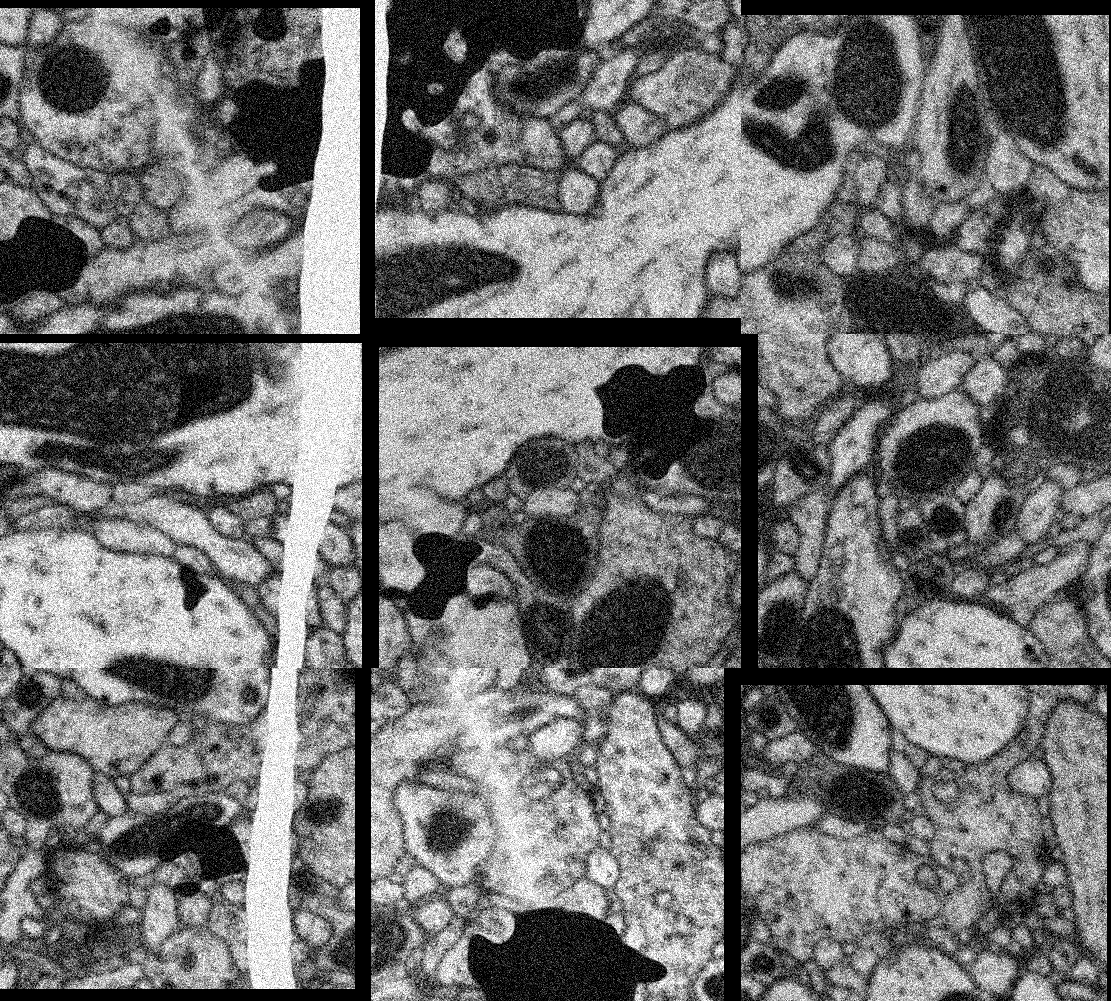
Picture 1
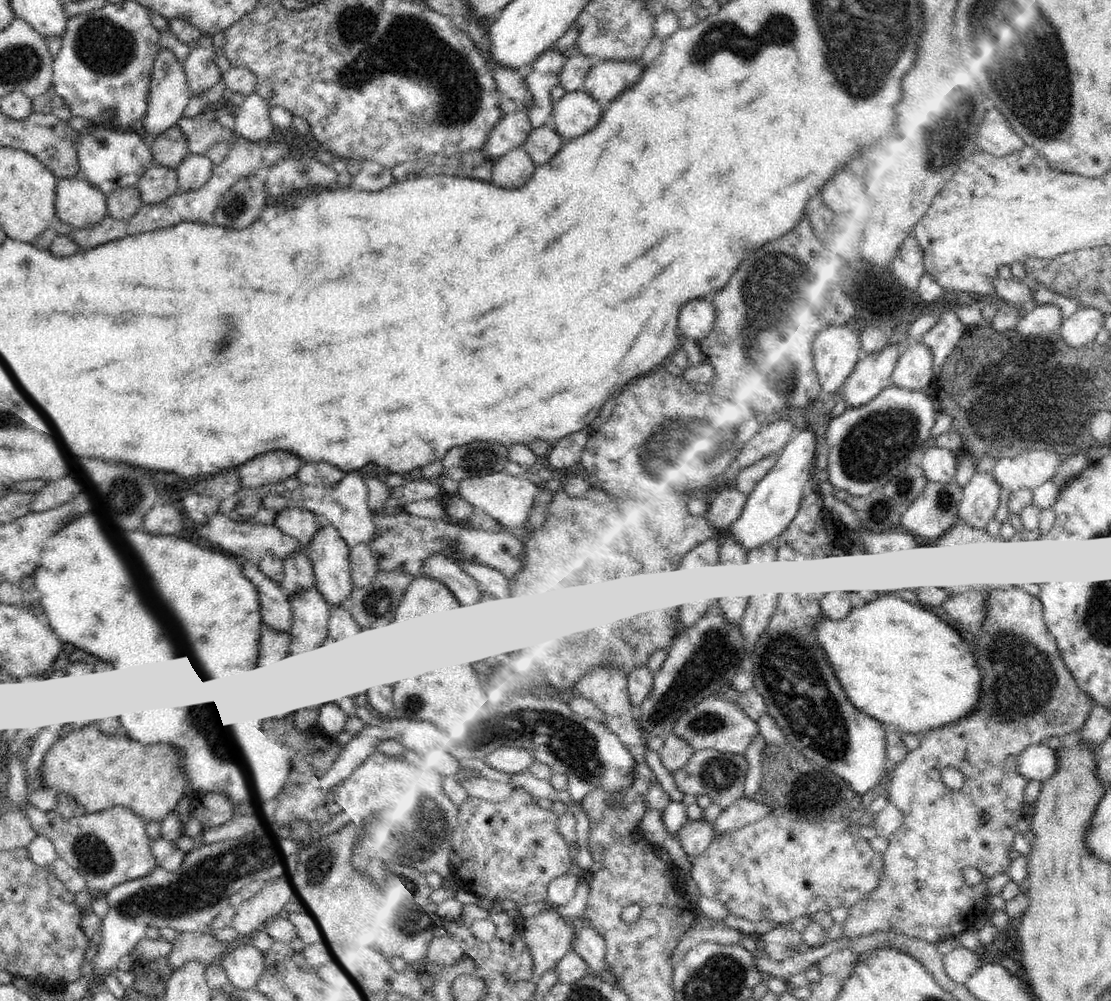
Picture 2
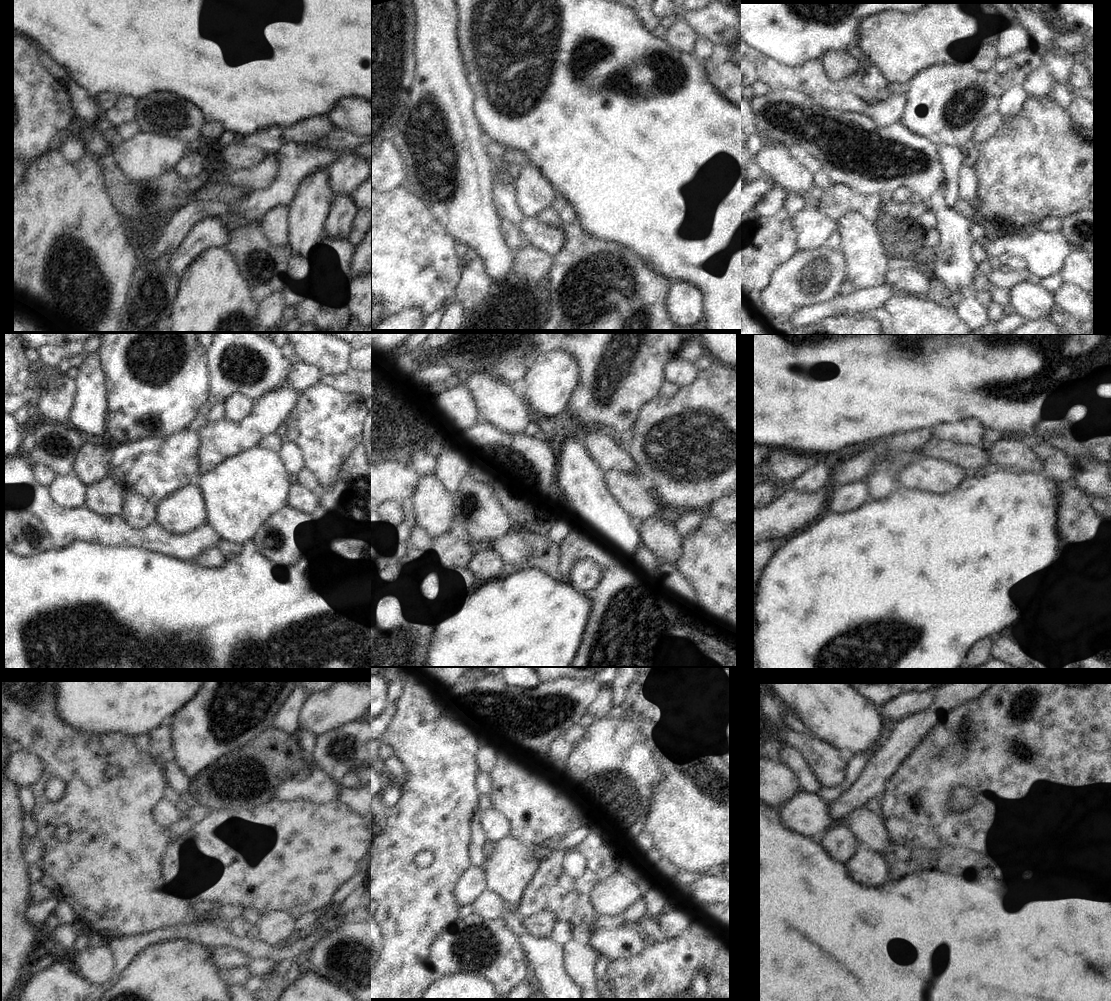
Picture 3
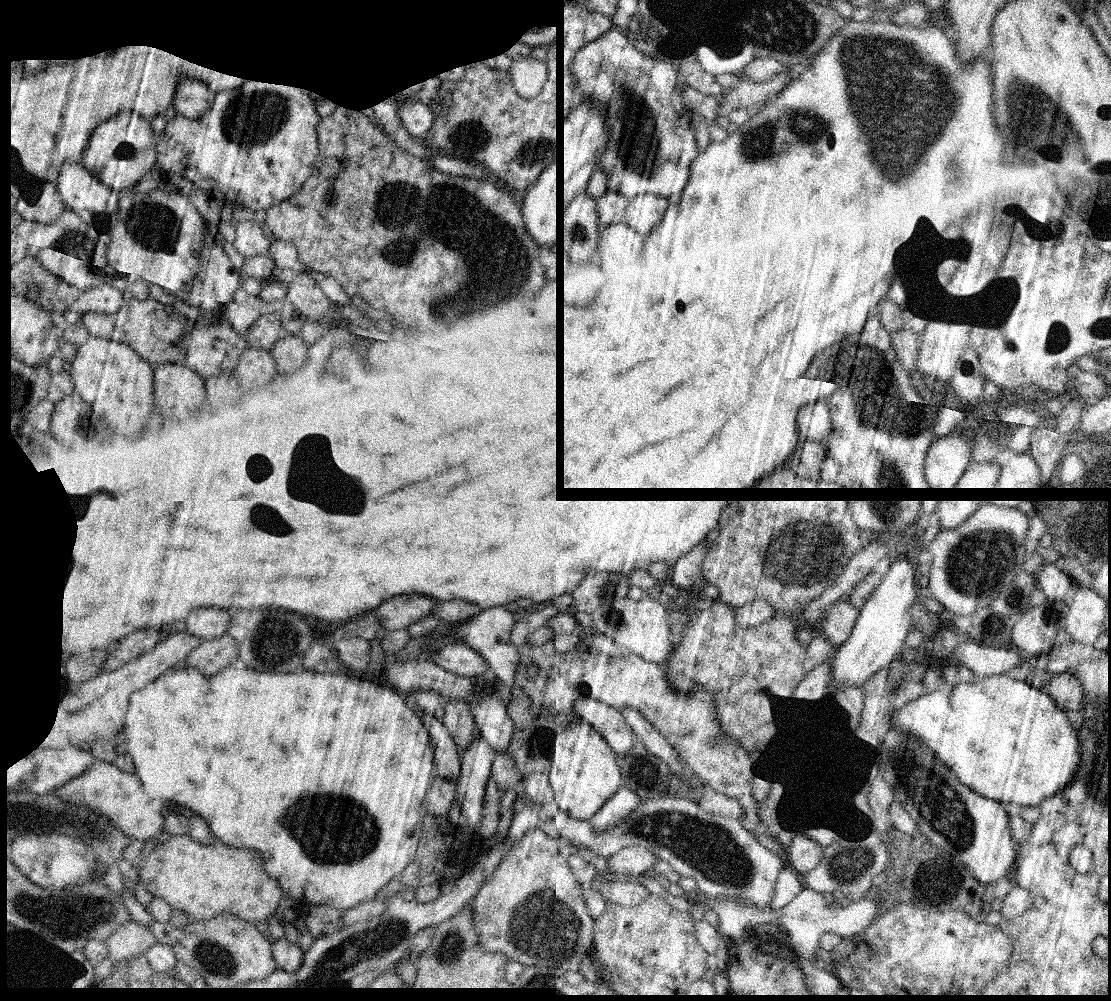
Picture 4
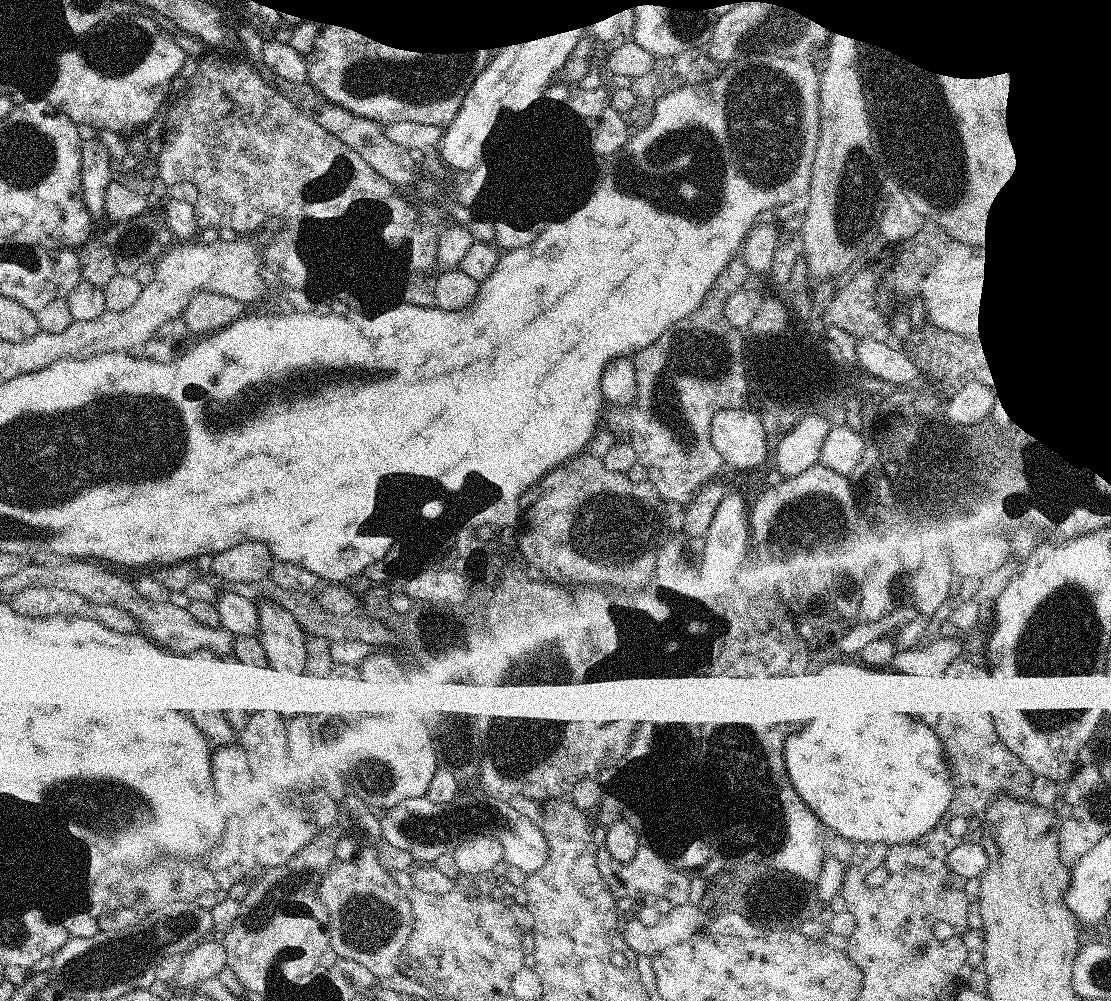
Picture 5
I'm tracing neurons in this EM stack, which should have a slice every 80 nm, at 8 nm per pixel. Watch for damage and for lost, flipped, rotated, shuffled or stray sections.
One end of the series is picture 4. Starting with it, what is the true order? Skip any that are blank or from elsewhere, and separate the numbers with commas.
4, 2, 3, 5, 1

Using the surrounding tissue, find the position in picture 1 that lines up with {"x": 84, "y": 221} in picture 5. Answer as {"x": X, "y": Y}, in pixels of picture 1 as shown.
{"x": 144, "y": 141}

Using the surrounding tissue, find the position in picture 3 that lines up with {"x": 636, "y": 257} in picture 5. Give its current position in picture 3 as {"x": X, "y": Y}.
{"x": 661, "y": 170}

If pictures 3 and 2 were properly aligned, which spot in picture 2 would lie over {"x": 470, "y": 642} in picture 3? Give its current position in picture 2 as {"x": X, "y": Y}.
{"x": 952, "y": 665}

